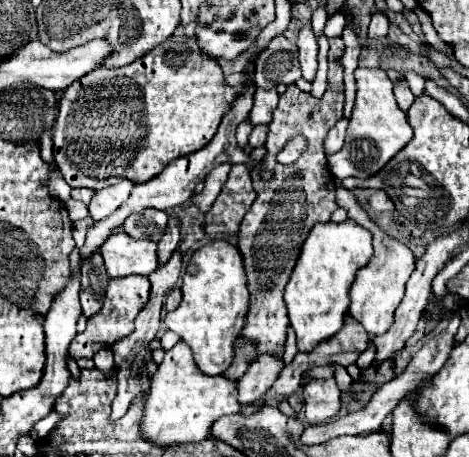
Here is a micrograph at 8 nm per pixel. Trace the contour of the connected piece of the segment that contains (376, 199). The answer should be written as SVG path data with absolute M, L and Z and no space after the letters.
M376 191L376 193L370 197L370 205L372 205L372 209L376 209L376 211L394 211L394 203L392 203L392 199L386 195L386 191Z

